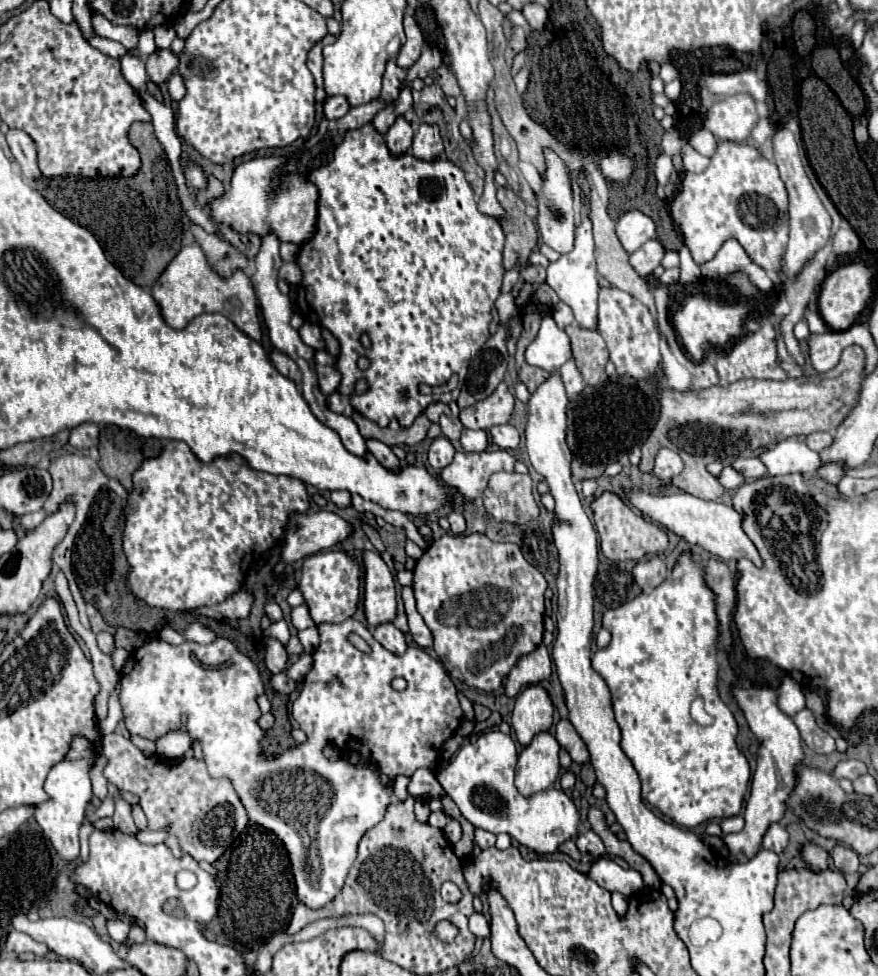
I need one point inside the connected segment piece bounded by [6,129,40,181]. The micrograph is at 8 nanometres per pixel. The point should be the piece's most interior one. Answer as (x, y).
(22, 147)

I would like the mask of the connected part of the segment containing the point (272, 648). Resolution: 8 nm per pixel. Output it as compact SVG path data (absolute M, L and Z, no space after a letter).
M264 639L264 663L270 669L270 673L280 673L286 671L286 663L288 663L288 653L284 649L284 645L278 639Z

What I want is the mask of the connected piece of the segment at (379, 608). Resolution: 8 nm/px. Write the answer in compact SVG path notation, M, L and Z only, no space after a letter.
M364 551L366 585L364 611L370 627L390 623L396 617L396 587L394 577L382 557L374 551Z

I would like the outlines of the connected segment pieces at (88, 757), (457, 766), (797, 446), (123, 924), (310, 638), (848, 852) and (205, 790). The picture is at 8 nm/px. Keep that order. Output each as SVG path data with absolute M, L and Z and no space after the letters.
M76 735L72 739L64 759L58 761L50 769L48 779L44 783L44 791L48 793L48 801L38 803L36 805L36 813L34 813L34 817L36 817L38 825L42 827L44 835L52 841L54 849L58 851L58 855L64 861L72 861L80 853L78 831L80 831L80 827L86 821L86 807L88 807L88 801L92 797L92 787L90 787L88 773L90 773L90 767L94 765L94 761L98 759L98 753L92 747L94 745L82 735Z
M488 731L476 743L462 745L456 757L438 769L438 783L458 805L460 813L480 829L490 833L508 833L520 845L534 853L556 853L556 849L576 839L580 833L580 811L562 789L546 789L524 797L514 785L514 767L518 761L516 743L502 731Z
M788 437L780 441L774 449L766 451L762 457L770 475L786 475L786 473L804 473L812 475L818 469L818 453L812 451L806 443L796 437Z
M120 917L116 919L108 919L106 921L106 929L110 933L110 937L118 943L126 943L126 937L128 937L128 931L130 931L130 923L128 921L122 921Z
M310 627L310 629L304 629L298 633L298 639L300 643L304 645L304 651L306 653L314 653L316 647L320 645L320 637L318 637L318 629L316 627Z
M836 843L834 849L830 851L830 857L832 857L838 871L842 871L842 873L858 871L858 853L852 851L850 847L846 847L842 843Z
M110 733L102 735L100 739L100 753L108 759L104 767L104 777L114 783L118 789L130 791L138 795L140 807L148 819L148 831L158 831L166 829L168 835L174 835L180 843L182 855L192 855L196 861L208 861L214 863L228 845L242 833L242 829L248 825L248 815L246 809L240 801L240 797L234 791L234 785L230 779L212 779L206 771L206 763L196 757L184 757L180 761L170 761L158 755L144 755L130 739Z

